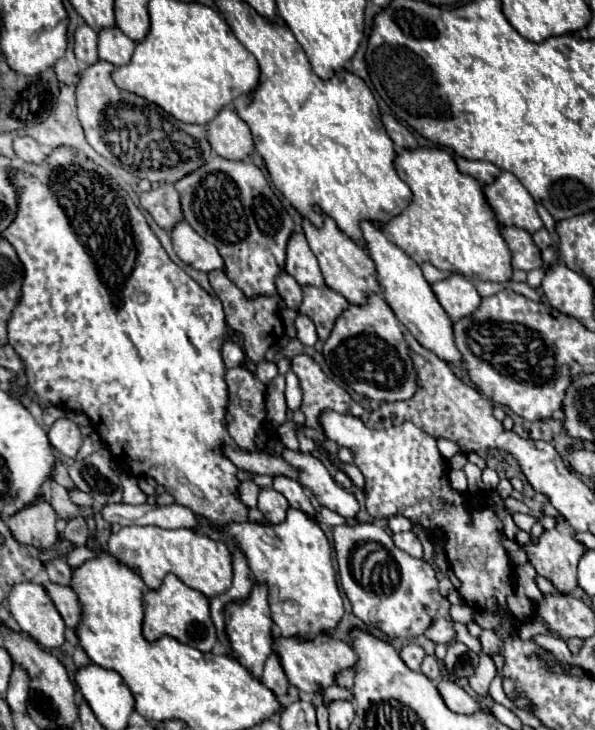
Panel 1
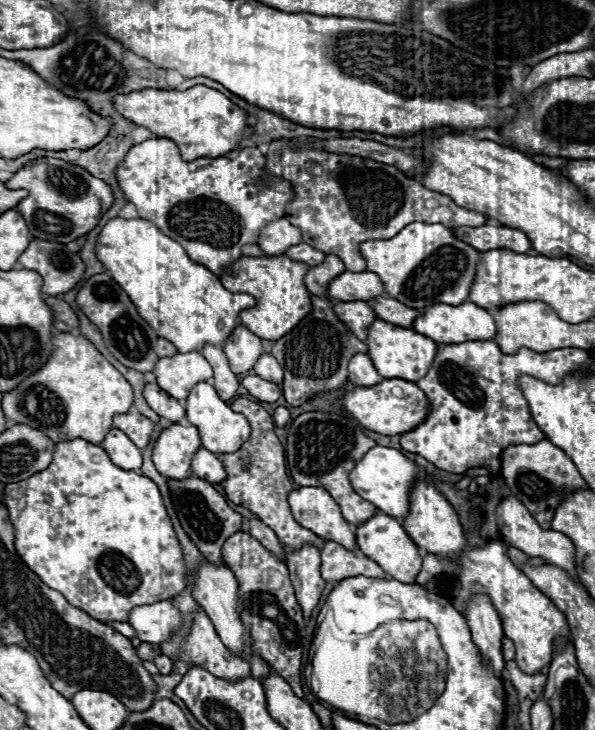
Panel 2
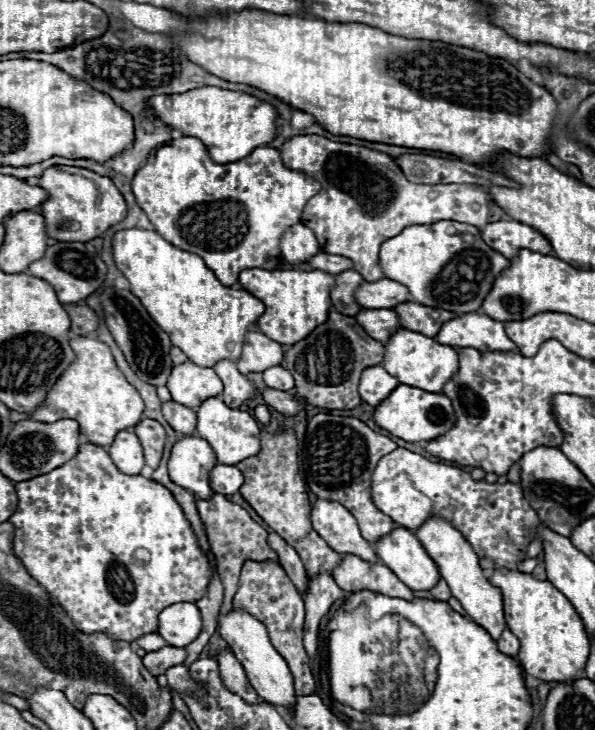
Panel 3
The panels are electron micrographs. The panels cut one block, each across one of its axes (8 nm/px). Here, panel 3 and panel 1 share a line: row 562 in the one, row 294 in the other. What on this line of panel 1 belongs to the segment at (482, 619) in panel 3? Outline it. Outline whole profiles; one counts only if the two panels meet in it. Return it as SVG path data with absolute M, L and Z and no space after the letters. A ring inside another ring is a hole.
M454 274L446 280L432 284L432 290L434 290L438 302L442 304L442 308L446 310L446 314L454 322L460 318L466 318L474 310L478 310L480 300L482 300L480 294L476 292L474 284L468 278L464 278L462 274Z

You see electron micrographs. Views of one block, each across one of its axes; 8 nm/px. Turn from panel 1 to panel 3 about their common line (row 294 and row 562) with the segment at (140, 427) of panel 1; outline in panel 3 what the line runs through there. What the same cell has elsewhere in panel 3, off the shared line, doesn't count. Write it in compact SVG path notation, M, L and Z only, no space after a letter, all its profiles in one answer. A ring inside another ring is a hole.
M82 444L76 458L72 458L70 462L66 462L64 466L36 476L32 480L24 480L16 484L16 492L18 492L18 508L16 512L10 516L10 522L14 524L16 532L14 534L14 554L20 558L20 562L24 564L24 568L28 570L28 574L40 582L40 586L48 592L48 596L58 602L64 612L72 618L72 624L84 632L84 634L96 634L96 632L104 632L110 634L116 640L124 640L124 642L136 642L138 638L146 636L146 634L154 634L158 632L158 614L160 610L176 604L176 602L198 602L200 598L206 596L208 592L208 584L212 580L214 574L214 566L210 564L208 554L200 548L198 538L190 526L190 522L186 520L180 504L174 500L172 492L168 488L164 488L162 484L148 480L144 476L128 476L122 474L110 460L108 452L102 446L96 444Z

